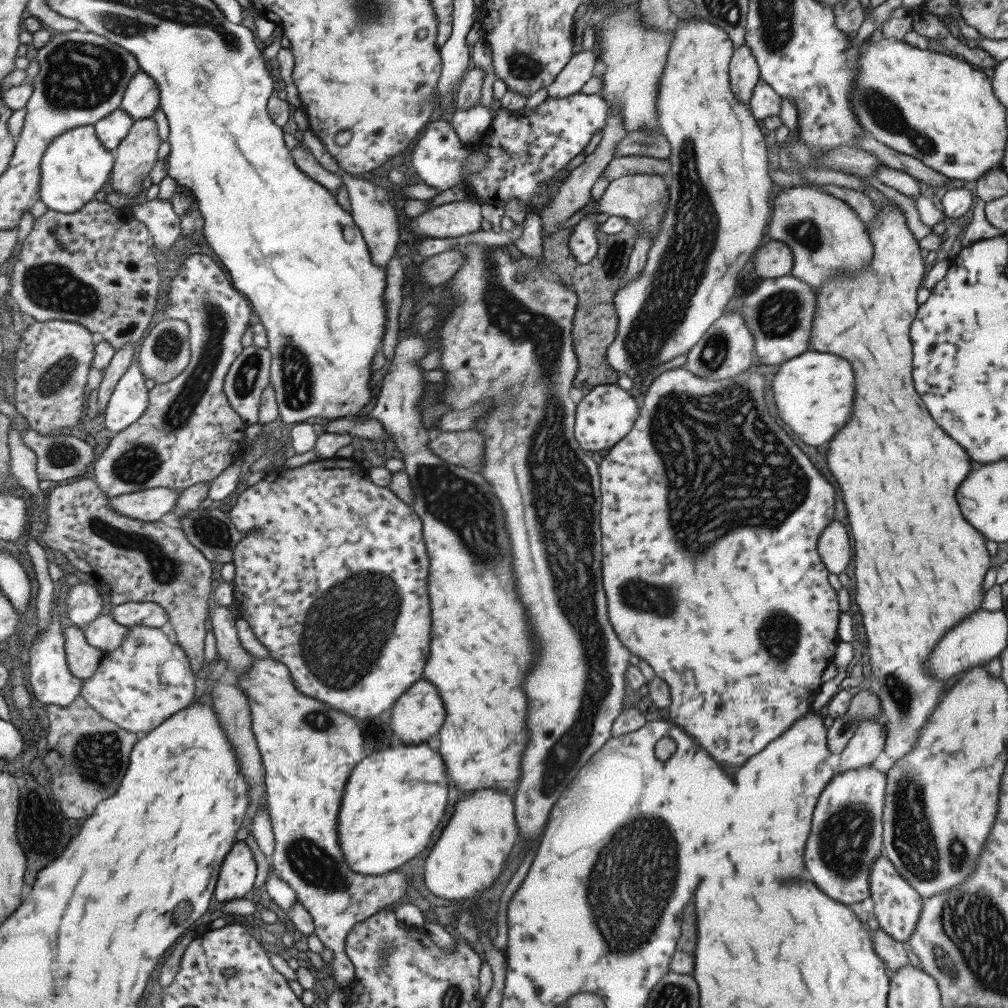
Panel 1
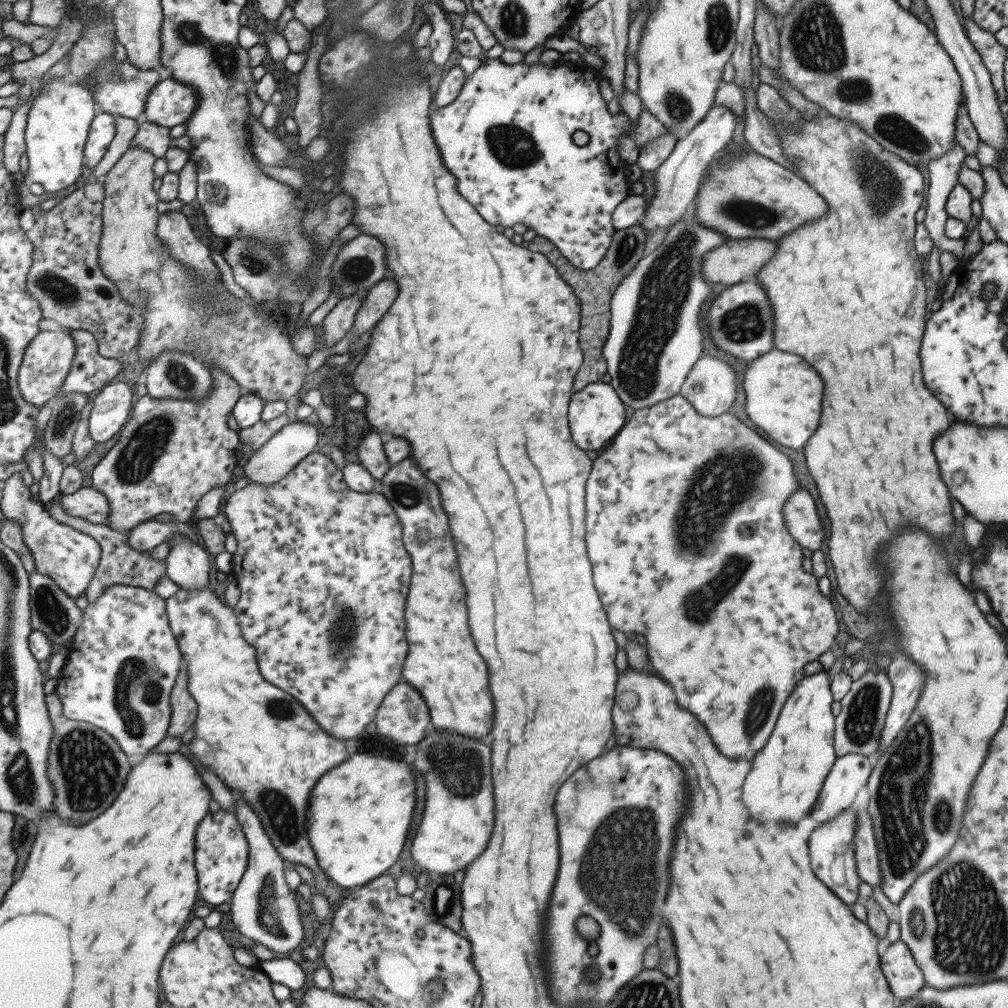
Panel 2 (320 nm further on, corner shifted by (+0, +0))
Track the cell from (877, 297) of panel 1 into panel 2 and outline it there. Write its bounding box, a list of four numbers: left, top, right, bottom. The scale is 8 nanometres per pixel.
[756,82,953,614]

